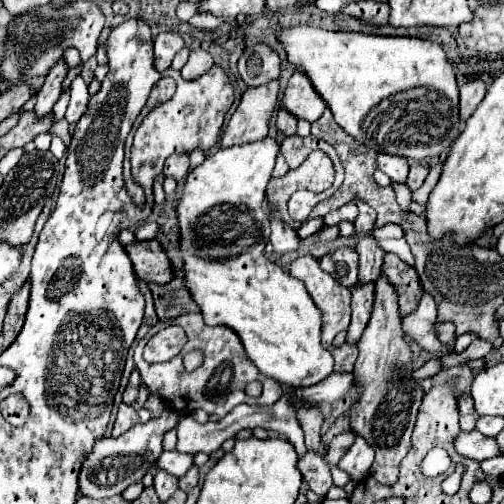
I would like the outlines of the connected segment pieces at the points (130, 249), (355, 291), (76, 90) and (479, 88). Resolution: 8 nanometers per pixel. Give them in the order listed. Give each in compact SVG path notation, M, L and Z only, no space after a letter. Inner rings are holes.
M157 240L127 244L125 252L129 254L133 272L139 280L155 282L155 284L171 282L171 278L173 278L171 264L169 264L165 250L159 246Z
M353 286L351 288L351 324L347 328L347 344L357 344L369 318L371 318L371 308L373 308L373 298L375 290L371 286Z
M77 76L77 78L75 78L75 82L71 84L71 100L69 100L69 106L67 106L65 120L67 120L69 124L75 124L75 122L85 114L87 102L89 102L87 84L83 82L83 78L81 78L81 76Z
M481 80L467 82L461 88L461 96L459 96L459 120L461 120L461 124L465 124L465 120L473 114L473 110L477 108L477 104L483 100L485 88L487 86Z

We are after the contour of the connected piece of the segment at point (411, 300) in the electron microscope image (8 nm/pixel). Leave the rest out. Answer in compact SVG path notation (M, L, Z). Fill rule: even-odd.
M385 254L381 270L397 292L401 318L415 312L421 298L421 282L417 278L417 272L411 266L407 266L397 254Z

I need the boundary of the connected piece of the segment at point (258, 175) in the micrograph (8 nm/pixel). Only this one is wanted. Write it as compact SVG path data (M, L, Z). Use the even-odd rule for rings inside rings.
M265 138L263 142L217 150L207 156L201 166L189 170L175 206L179 220L179 248L185 286L199 306L205 324L231 328L241 338L249 360L265 376L283 386L307 388L319 384L333 372L333 356L321 346L321 312L311 302L303 282L285 274L265 256L265 246L269 242L269 218L263 212L263 200L277 152L277 142Z

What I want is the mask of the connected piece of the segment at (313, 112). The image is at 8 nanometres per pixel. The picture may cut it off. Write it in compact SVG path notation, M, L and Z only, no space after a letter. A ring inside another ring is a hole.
M295 70L287 82L279 108L293 114L297 120L315 122L327 106L323 106L323 100L319 98L319 94L315 94L311 82L307 82L307 78L303 78L303 74Z

